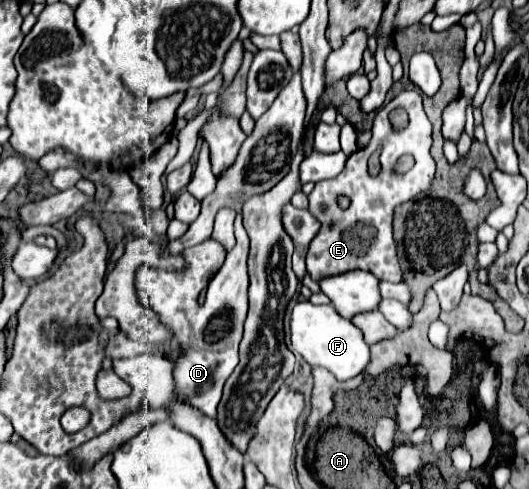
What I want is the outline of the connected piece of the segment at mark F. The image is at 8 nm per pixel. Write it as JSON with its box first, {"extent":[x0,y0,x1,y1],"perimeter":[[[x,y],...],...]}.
{"extent":[289,301,369,381],"perimeter":[[[299,301],[289,319],[291,327],[291,351],[301,355],[311,367],[325,367],[337,381],[347,381],[359,375],[369,363],[369,345],[363,341],[363,333],[343,319],[331,305],[313,305],[311,301]]]}

